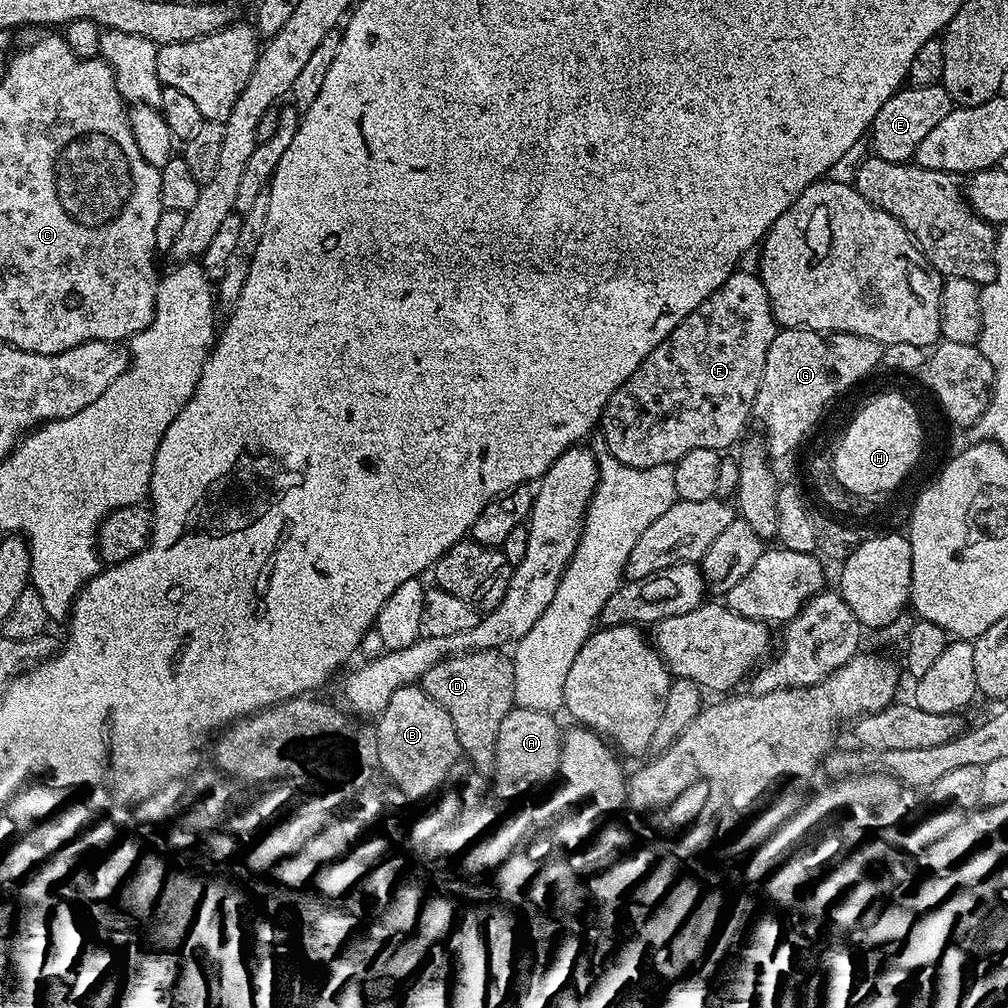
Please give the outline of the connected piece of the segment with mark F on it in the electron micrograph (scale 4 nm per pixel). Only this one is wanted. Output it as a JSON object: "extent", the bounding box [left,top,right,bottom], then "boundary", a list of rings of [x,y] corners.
{"extent":[598,270,778,468],"boundary":[[[739,270],[732,272],[730,278],[726,278],[726,282],[722,282],[722,286],[718,286],[718,290],[714,290],[714,294],[710,294],[710,298],[706,298],[706,302],[699,304],[662,343],[654,346],[652,354],[643,360],[638,366],[638,370],[634,370],[634,374],[630,374],[630,378],[626,378],[626,382],[622,382],[622,386],[618,386],[618,390],[614,390],[610,402],[606,402],[598,425],[598,432],[604,435],[604,444],[608,447],[605,448],[607,455],[618,458],[620,462],[628,466],[649,468],[662,464],[675,465],[680,456],[690,454],[690,450],[702,450],[703,448],[731,449],[728,447],[743,434],[744,423],[747,422],[748,416],[750,420],[753,415],[758,386],[762,382],[762,370],[766,367],[766,350],[770,350],[770,342],[774,342],[777,331],[778,325],[770,310],[770,298],[766,294],[766,286],[760,281],[759,275],[756,272]]]}

